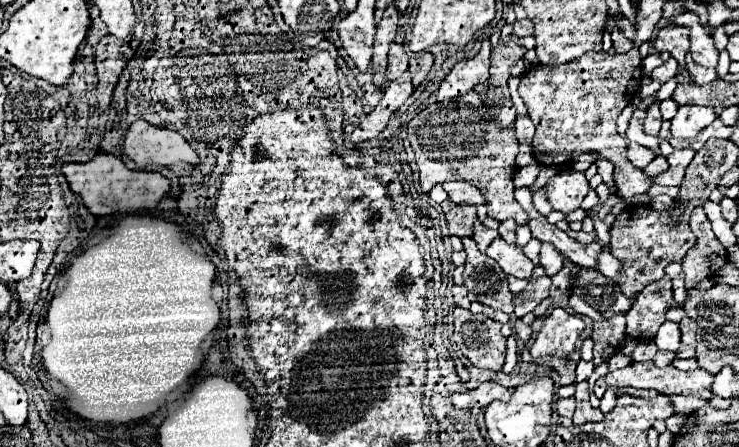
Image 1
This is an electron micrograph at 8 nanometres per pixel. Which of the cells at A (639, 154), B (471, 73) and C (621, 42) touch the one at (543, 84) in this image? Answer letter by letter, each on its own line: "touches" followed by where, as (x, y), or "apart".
A: touches (636, 166)
B: apart
C: touches (625, 51)

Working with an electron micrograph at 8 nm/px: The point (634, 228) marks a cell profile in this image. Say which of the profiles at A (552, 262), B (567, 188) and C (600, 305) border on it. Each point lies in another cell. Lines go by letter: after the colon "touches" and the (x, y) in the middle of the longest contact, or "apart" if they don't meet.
A: apart
B: apart
C: touches (619, 286)

